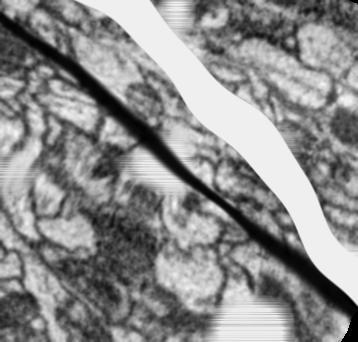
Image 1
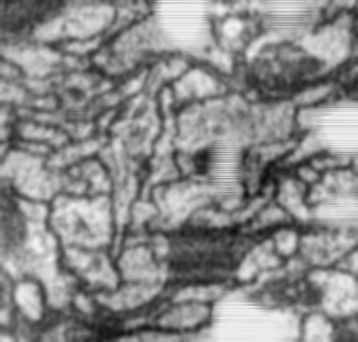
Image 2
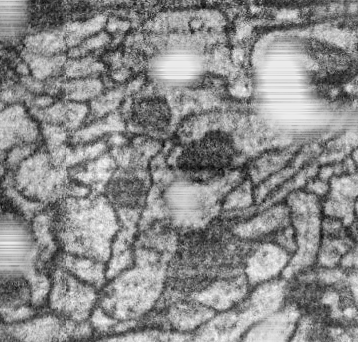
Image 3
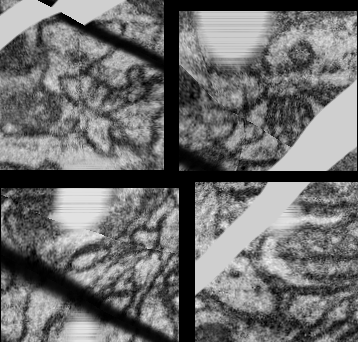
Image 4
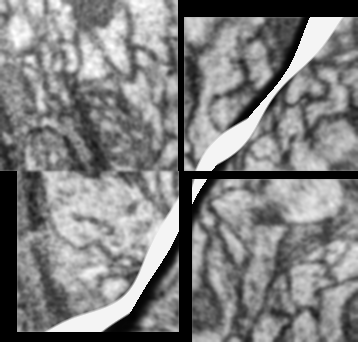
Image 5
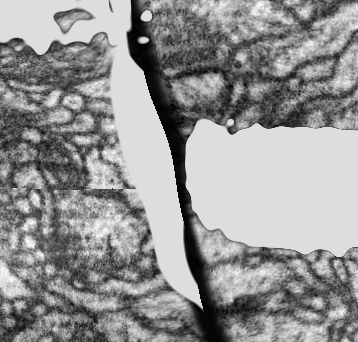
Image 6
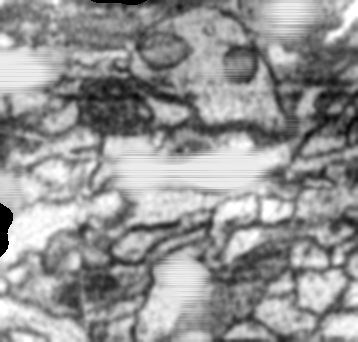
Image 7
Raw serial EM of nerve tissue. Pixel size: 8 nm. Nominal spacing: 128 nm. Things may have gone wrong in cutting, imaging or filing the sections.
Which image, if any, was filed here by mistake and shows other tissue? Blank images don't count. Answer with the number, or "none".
6

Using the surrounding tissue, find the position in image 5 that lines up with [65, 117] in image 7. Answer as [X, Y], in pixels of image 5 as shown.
[97, 52]

